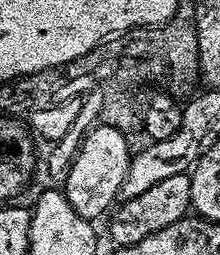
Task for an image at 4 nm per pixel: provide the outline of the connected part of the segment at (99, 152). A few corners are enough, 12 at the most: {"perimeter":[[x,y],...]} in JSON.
{"perimeter":[[114,126],[87,130],[64,193],[82,218],[115,205],[132,157]]}

